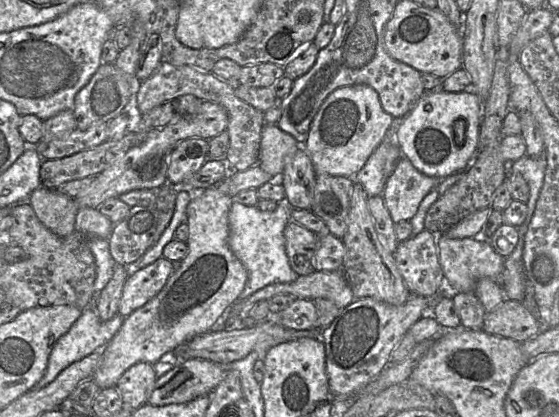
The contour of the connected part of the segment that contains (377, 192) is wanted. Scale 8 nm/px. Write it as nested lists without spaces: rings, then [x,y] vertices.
[[[394,118],[385,139],[369,157],[363,168],[353,177],[360,183],[368,197],[381,196],[390,174],[386,172],[387,151],[390,145],[397,144],[395,135],[403,118]]]

